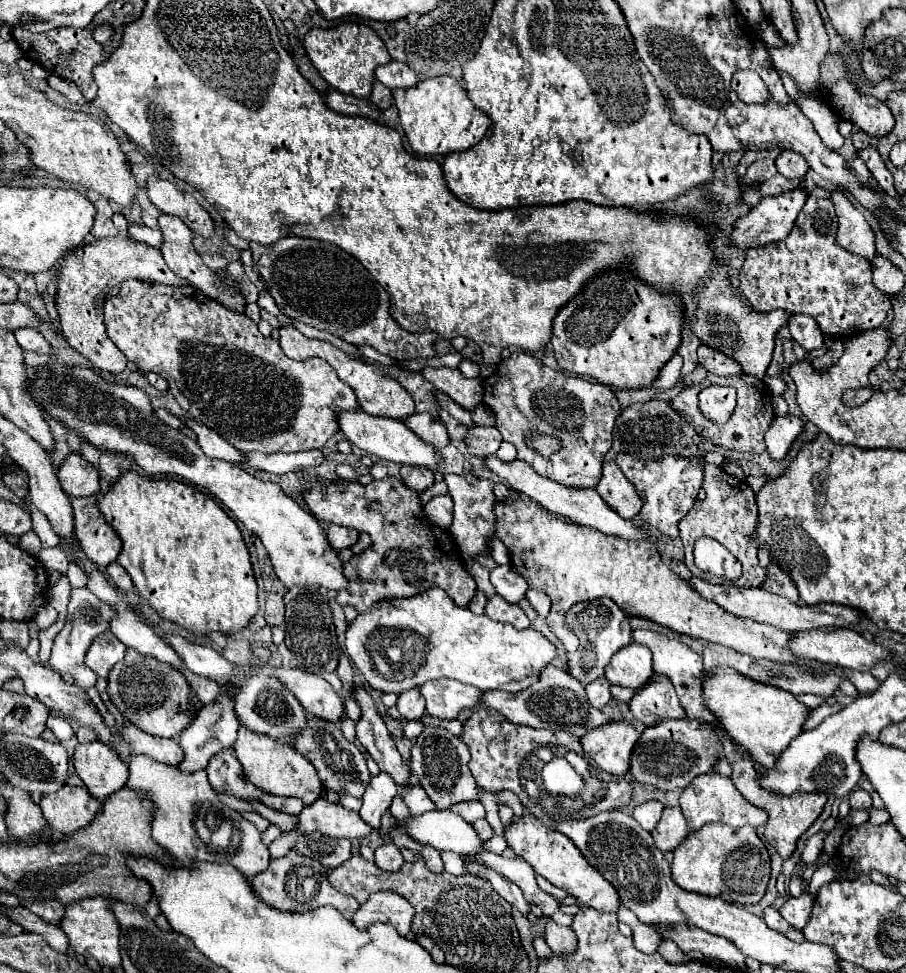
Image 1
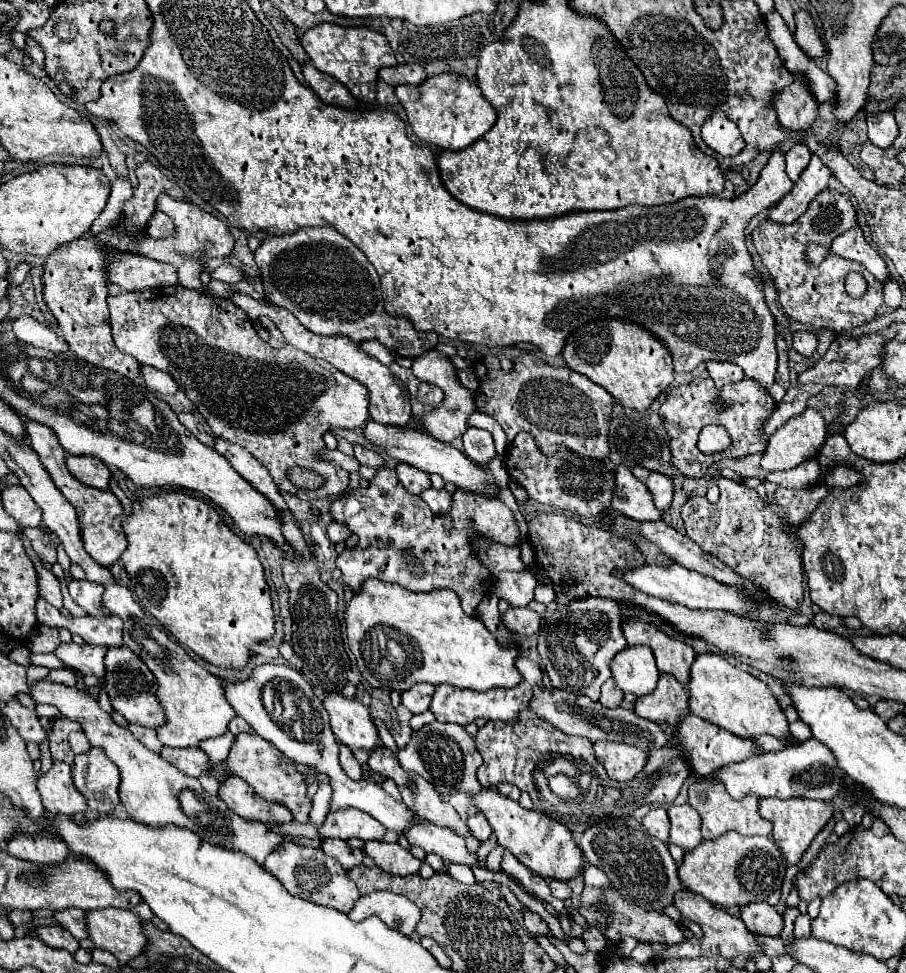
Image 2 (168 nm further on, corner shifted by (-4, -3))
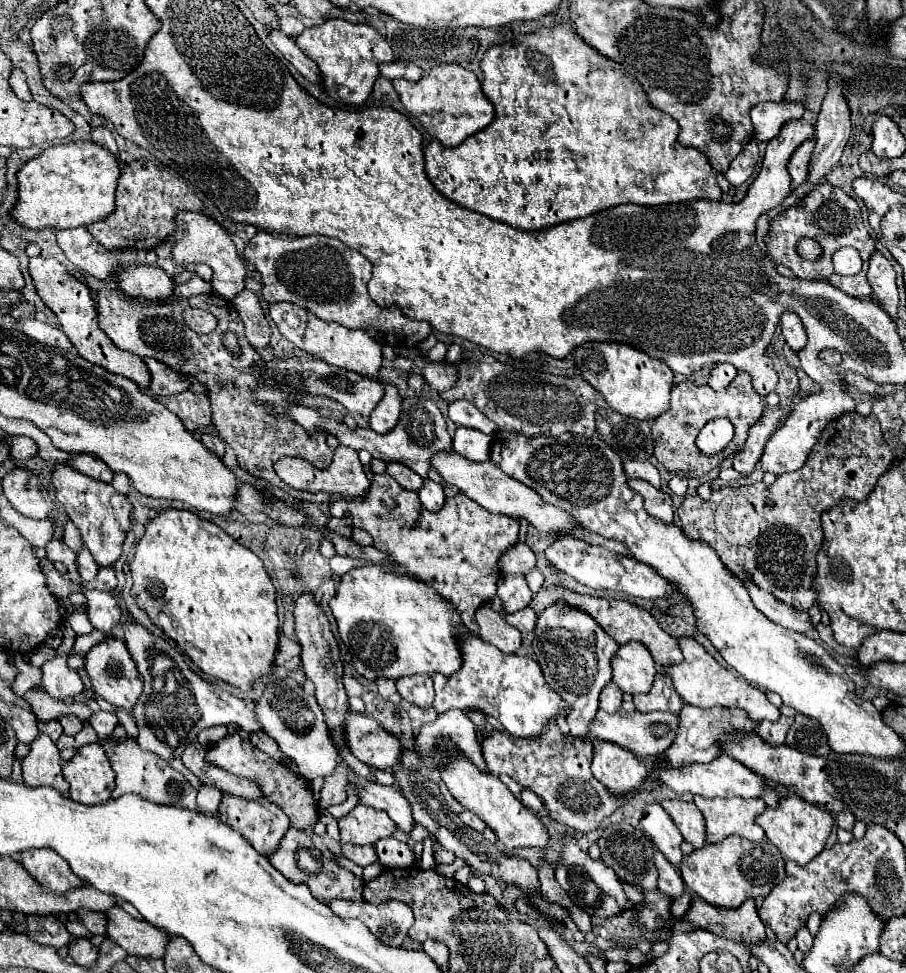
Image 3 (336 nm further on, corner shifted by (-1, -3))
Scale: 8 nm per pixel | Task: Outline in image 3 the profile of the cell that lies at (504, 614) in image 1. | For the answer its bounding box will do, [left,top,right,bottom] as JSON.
[502,608,536,634]

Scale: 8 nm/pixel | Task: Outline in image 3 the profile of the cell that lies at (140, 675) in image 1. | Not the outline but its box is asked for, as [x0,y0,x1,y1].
[84,638,142,710]

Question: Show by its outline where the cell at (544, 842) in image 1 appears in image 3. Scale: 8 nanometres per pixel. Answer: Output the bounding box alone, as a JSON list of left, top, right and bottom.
[438,758,550,848]

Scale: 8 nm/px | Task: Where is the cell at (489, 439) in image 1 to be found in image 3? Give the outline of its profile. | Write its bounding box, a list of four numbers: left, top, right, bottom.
[452,428,492,462]

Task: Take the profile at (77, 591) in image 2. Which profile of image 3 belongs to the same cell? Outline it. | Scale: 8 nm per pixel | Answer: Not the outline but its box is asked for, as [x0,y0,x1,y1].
[76,548,98,582]

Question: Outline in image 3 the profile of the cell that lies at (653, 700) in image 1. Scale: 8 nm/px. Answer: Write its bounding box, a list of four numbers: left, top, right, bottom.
[634,672,684,714]

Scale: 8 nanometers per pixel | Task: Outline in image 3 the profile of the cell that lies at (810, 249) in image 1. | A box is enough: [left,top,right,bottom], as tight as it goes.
[764,184,876,300]

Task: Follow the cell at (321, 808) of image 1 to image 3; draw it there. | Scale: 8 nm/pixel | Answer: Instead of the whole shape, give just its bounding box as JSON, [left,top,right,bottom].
[338,804,396,844]

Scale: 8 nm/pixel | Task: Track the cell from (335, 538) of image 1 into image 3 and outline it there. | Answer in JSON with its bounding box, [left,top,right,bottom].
[326,516,352,538]

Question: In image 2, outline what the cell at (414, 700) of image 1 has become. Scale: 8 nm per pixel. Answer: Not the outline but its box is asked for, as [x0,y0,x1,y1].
[401,684,435,714]

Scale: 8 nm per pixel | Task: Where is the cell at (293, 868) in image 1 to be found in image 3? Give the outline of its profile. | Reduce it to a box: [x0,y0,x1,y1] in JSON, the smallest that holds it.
[268,828,362,904]

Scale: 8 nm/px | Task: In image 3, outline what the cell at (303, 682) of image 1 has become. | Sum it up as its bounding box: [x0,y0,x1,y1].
[344,712,400,770]

